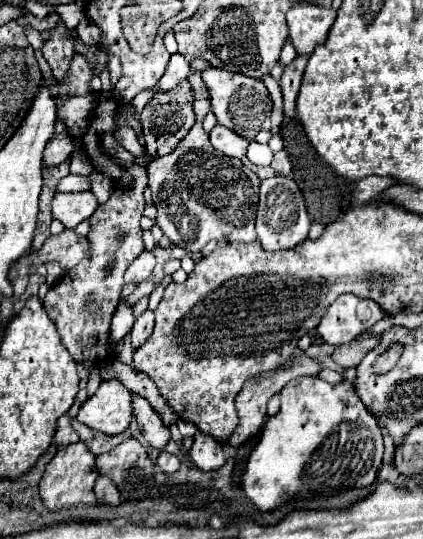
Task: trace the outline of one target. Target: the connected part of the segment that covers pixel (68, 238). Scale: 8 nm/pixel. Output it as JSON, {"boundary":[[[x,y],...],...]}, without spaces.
{"boundary":[[[64,229],[58,235],[50,235],[46,243],[42,245],[42,251],[48,261],[58,261],[64,271],[72,269],[88,251],[90,241],[82,235],[78,235],[74,229]]]}

